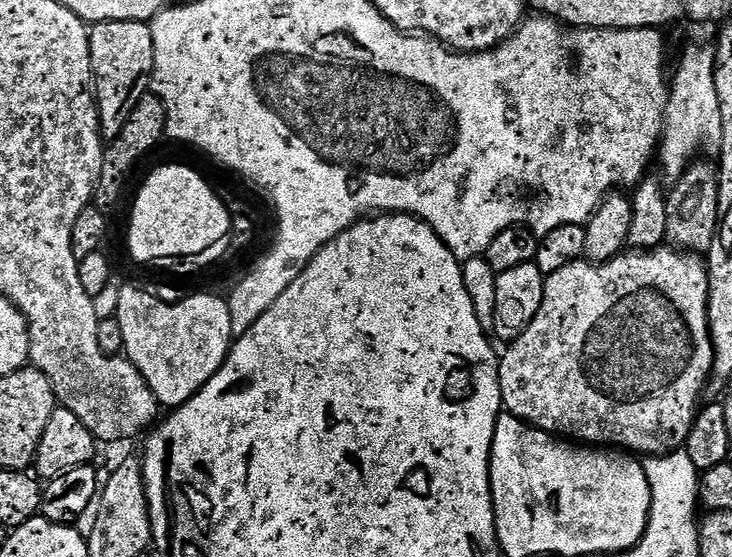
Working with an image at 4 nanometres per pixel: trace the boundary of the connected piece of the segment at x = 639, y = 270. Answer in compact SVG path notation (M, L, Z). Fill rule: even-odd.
M621 254L604 264L577 262L562 266L562 270L546 277L542 310L538 310L534 322L526 326L521 336L505 347L508 349L498 360L500 398L507 411L544 432L588 446L611 446L632 454L663 454L685 447L685 432L670 432L670 436L660 432L662 420L666 420L660 416L666 414L660 408L670 388L660 386L660 370L652 368L652 358L660 352L655 316L658 320L666 316L664 308L685 313L658 284L644 286L644 264L648 260L632 260Z

